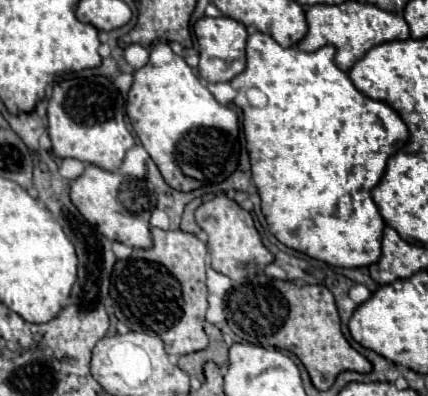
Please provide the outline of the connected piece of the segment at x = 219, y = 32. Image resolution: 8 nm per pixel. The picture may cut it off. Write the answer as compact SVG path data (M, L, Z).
M229 16L217 18L201 18L195 22L193 32L199 42L199 74L207 82L229 82L237 74L245 70L245 44L247 44L247 30L241 22Z

